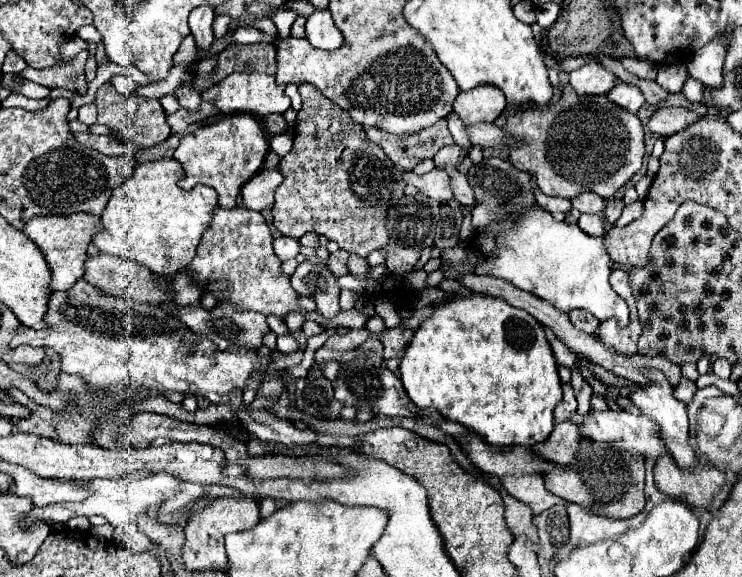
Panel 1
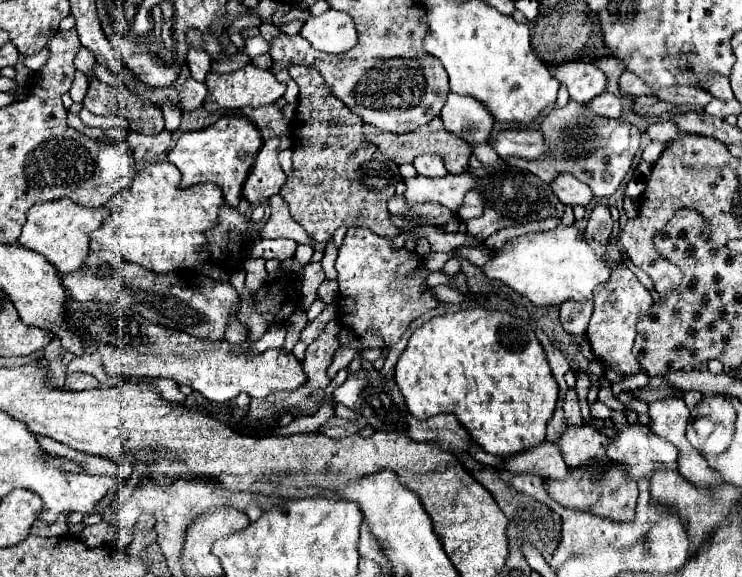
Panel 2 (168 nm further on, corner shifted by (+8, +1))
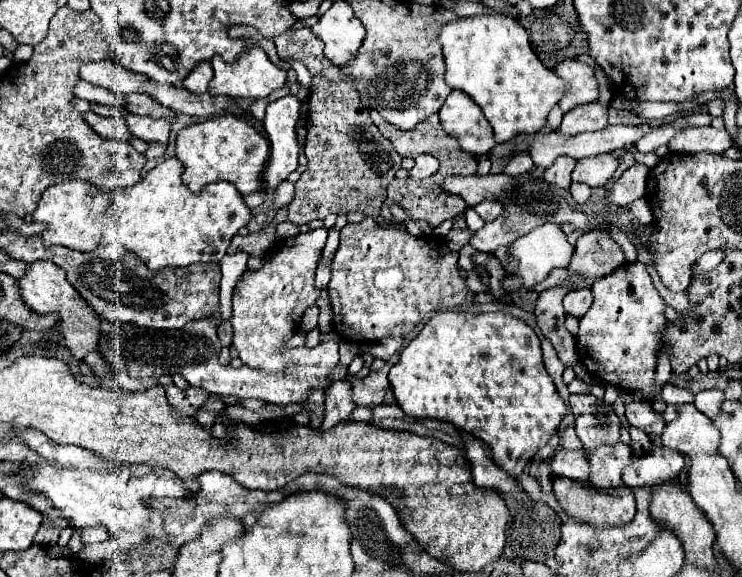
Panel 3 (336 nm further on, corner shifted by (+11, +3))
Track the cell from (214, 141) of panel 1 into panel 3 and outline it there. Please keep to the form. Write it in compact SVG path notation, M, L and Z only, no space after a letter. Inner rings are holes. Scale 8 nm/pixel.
M225 113L213 119L183 127L175 141L177 159L185 165L183 181L193 191L199 193L205 183L229 181L233 183L241 195L249 195L261 189L261 169L265 169L265 161L269 161L269 143L267 139L247 121Z

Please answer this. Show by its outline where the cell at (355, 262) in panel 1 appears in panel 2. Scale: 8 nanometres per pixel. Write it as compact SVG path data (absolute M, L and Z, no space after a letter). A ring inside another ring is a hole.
M350 227L336 259L340 285L340 297L336 301L336 305L340 303L338 321L354 329L356 335L372 329L384 337L386 345L394 345L414 319L428 309L438 307L438 301L432 299L430 287L424 285L428 269L424 263L420 269L420 263L410 255L408 249L394 251L390 239L384 239L366 227Z

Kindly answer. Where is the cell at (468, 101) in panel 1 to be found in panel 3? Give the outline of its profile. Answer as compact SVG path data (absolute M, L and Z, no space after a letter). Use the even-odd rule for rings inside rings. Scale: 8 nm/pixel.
M453 91L439 111L441 127L455 137L461 147L477 157L483 157L495 147L493 131L481 107L461 91Z

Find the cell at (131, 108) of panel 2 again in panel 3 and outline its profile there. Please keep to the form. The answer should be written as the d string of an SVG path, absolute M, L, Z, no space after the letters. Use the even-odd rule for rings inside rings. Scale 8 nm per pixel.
M131 93L125 97L127 101L127 111L133 115L149 115L149 117L163 117L169 121L175 121L175 111L173 109L165 109L159 101L153 101L153 97L149 95L141 95L141 93Z

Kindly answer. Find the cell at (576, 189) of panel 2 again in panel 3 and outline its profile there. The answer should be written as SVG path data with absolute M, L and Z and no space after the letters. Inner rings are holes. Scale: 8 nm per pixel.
M559 157L549 169L543 171L543 179L547 183L553 183L561 189L569 189L571 185L571 171L575 169L577 165L577 159L571 159L571 157Z

